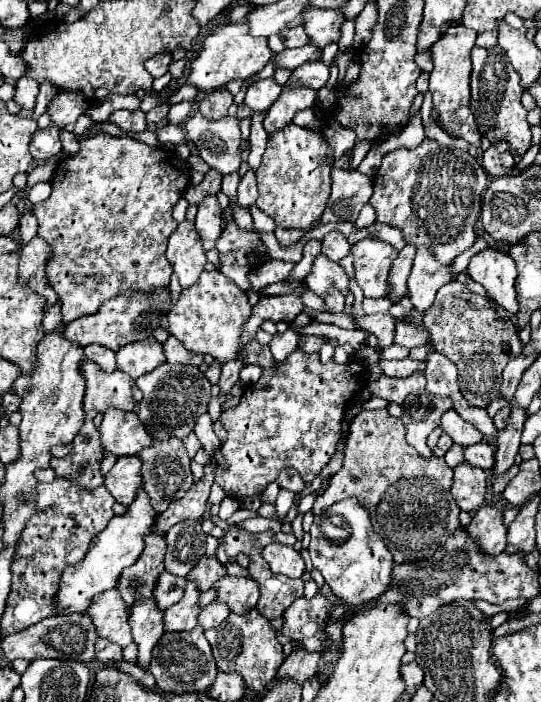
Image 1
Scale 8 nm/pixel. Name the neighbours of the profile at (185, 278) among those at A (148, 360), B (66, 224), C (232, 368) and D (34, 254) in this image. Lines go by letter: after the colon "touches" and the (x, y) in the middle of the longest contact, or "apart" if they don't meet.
A: apart
B: touches (166, 249)
C: apart
D: apart

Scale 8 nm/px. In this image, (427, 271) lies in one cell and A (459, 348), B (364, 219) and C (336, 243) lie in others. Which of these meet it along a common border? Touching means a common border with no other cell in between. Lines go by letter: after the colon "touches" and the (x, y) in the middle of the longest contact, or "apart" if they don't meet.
A: touches (436, 292)
B: apart
C: apart

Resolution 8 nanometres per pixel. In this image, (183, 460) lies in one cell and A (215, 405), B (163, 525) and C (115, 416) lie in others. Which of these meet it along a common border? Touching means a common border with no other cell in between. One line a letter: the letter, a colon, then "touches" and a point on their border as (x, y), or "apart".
A: apart
B: touches (176, 500)
C: touches (145, 447)

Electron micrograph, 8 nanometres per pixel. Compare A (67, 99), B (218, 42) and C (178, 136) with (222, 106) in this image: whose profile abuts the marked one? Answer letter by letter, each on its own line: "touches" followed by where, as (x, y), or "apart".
A: apart
B: touches (213, 89)
C: apart

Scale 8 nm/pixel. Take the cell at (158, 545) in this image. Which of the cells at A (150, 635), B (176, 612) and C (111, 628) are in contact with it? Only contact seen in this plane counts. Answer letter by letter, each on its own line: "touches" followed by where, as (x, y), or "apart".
A: touches (141, 597)
B: apart
C: touches (122, 598)

